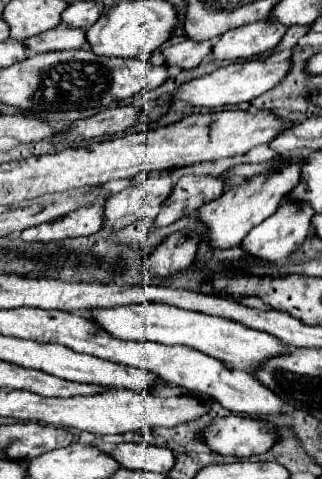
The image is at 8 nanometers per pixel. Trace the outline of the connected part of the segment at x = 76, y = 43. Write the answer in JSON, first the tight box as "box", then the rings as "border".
{"box":[24,24,86,54],"border":[[[60,24],[44,34],[36,34],[36,38],[24,40],[30,54],[36,52],[50,52],[50,50],[80,50],[86,44],[86,30],[84,28],[68,28]]]}

